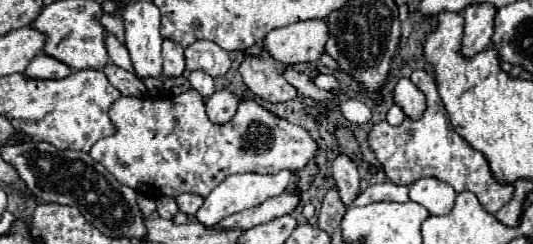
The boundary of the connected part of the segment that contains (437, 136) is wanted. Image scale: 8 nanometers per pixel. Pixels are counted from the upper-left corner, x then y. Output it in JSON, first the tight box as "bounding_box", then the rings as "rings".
{"bounding_box":[368,69,512,213],"rings":[[[418,69],[412,73],[412,83],[420,87],[426,95],[426,113],[418,121],[404,119],[402,125],[392,127],[386,121],[380,121],[372,125],[368,133],[368,145],[374,151],[376,159],[380,161],[384,173],[388,175],[390,181],[398,185],[408,185],[418,181],[420,177],[434,177],[444,183],[450,183],[456,193],[470,191],[478,197],[480,205],[488,213],[496,213],[500,207],[504,207],[512,199],[512,185],[500,185],[492,179],[492,173],[488,171],[488,161],[484,159],[482,153],[474,151],[456,131],[452,129],[446,109],[442,105],[442,99],[438,95],[436,83],[432,75],[428,75],[424,69]]]}

